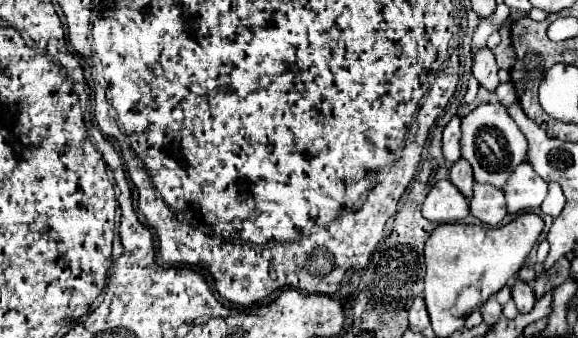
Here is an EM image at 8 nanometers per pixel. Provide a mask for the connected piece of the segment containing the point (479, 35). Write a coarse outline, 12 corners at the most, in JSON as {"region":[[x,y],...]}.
{"region":[[482,19],[471,41],[475,53],[487,47],[489,35],[499,27],[489,27],[489,19]]}

